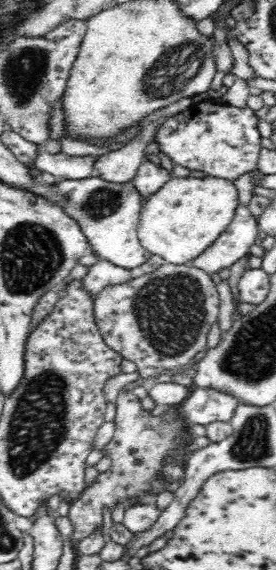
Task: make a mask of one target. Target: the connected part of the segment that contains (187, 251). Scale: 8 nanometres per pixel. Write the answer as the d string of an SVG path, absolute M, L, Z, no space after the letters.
M209 175L206 178L196 177L170 177L170 179L157 191L146 199L142 206L138 224L138 239L152 255L157 254L165 262L176 265L189 265L206 248L209 248L231 224L235 216L237 204L242 200L234 185L234 181L220 179Z

